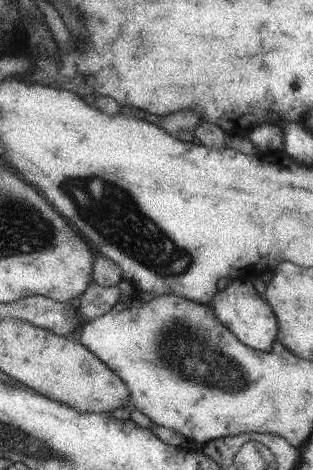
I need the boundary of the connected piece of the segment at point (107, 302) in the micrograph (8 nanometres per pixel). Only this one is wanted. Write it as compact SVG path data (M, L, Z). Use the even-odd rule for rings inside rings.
M94 282L88 284L88 288L84 288L83 295L79 296L78 308L82 321L106 314L120 298L122 298L120 290L116 285L103 287Z

